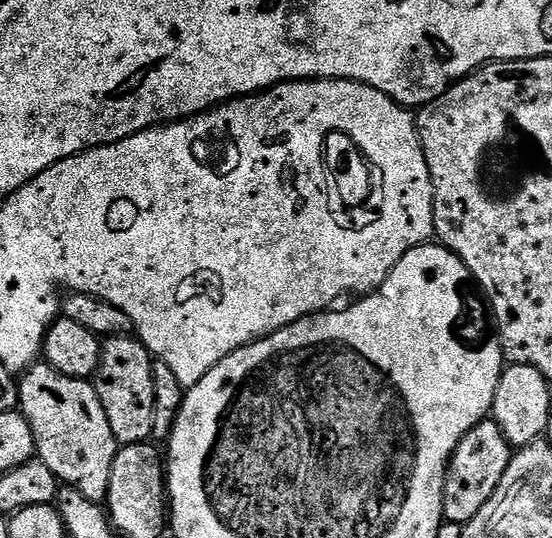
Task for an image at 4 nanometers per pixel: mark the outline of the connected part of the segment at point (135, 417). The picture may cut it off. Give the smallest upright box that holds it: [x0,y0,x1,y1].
[94,335,154,444]

